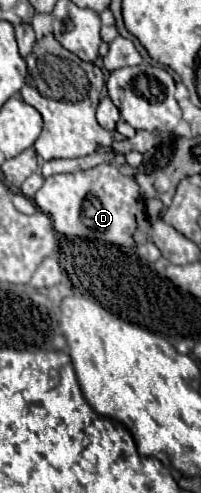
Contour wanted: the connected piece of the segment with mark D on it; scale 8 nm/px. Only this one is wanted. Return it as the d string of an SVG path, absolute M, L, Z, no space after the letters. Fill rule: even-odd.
M114 165L52 175L36 193L34 203L52 219L54 229L66 237L100 239L120 247L140 247L150 241L150 223L138 183L122 175Z

